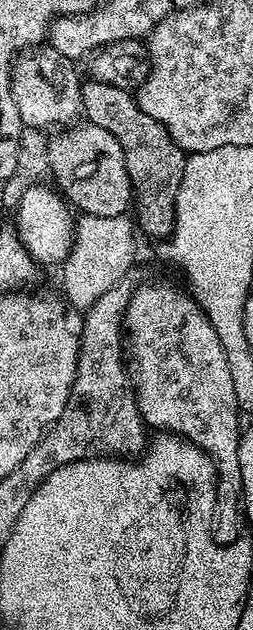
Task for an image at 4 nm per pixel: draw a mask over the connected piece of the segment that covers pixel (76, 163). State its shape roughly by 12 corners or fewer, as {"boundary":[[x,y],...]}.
{"boundary":[[101,125],[47,143],[54,186],[76,212],[127,215],[125,153]]}

